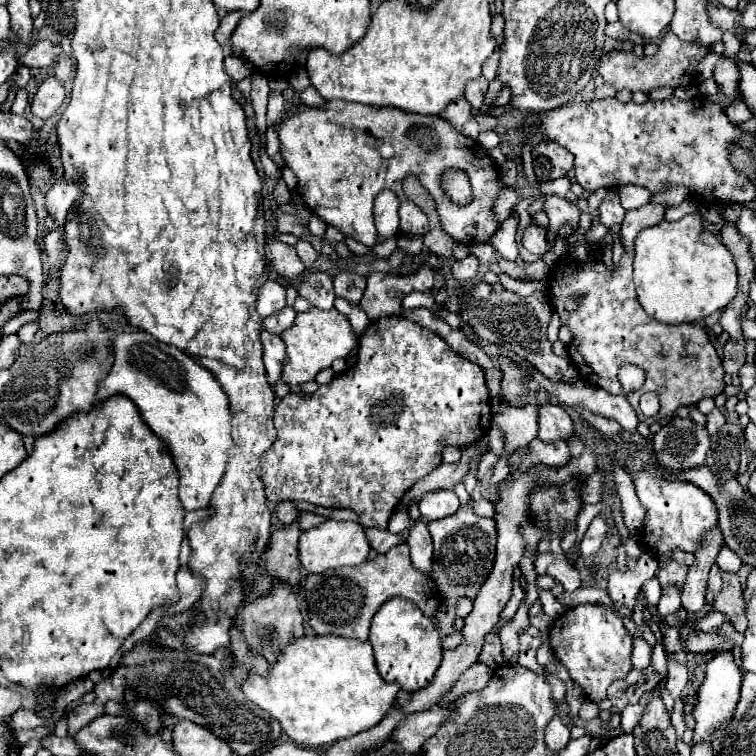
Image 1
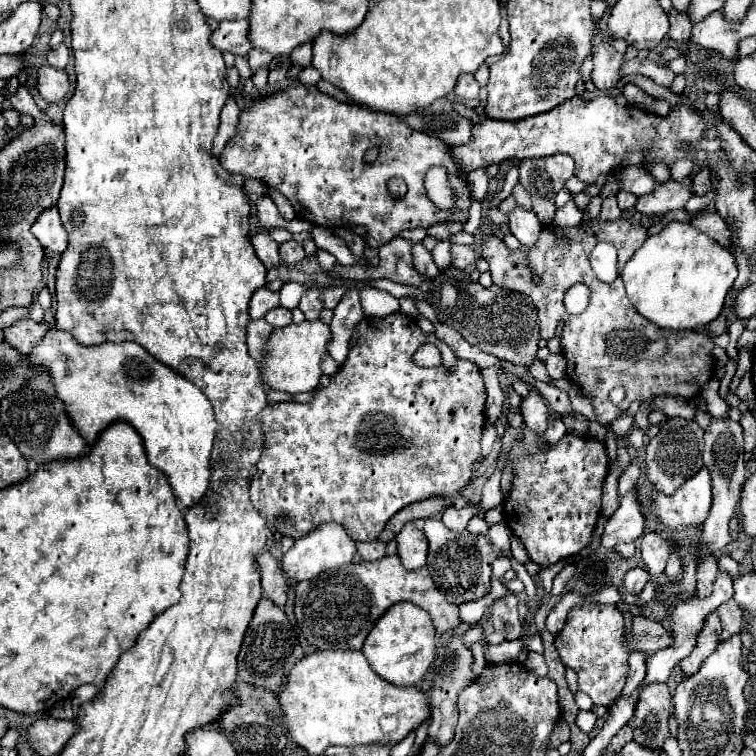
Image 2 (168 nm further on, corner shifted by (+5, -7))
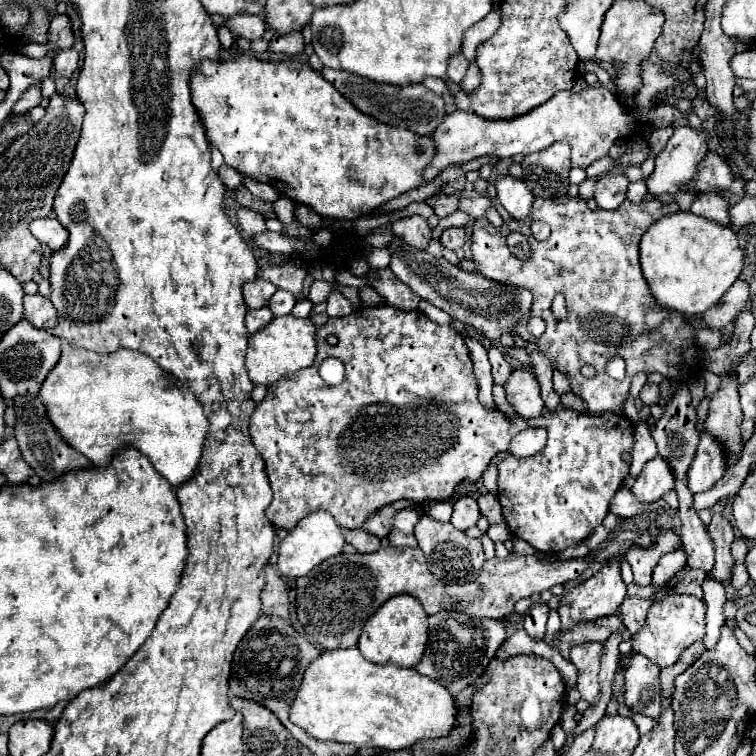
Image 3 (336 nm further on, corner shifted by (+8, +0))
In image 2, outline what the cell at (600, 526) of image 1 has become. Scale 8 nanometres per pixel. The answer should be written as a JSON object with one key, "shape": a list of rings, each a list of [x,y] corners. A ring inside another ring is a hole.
{"shape":[[[633,487],[623,499],[615,515],[611,515],[609,523],[605,525],[603,531],[603,547],[613,549],[615,543],[631,543],[637,537],[641,537],[645,529],[645,515],[641,511],[641,503],[637,497],[637,489]]]}

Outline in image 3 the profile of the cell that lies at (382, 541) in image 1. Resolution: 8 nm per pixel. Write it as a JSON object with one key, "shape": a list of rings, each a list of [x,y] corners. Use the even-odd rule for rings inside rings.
{"shape":[[[346,530],[344,538],[358,552],[376,552],[380,548],[380,540],[374,534],[368,534],[366,530]]]}

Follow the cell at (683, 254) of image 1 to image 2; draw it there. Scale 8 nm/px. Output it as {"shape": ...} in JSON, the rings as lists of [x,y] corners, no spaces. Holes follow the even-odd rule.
{"shape":[[[671,221],[663,231],[651,235],[641,245],[641,249],[627,261],[625,269],[621,271],[621,279],[625,283],[627,297],[637,307],[637,311],[657,327],[675,331],[697,329],[719,317],[725,305],[725,295],[733,287],[733,281],[737,279],[737,263],[733,253],[723,249],[717,241],[709,239],[705,233],[697,231],[691,223]]]}

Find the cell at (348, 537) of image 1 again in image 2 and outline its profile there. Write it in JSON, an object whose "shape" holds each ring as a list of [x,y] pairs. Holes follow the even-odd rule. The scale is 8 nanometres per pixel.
{"shape":[[[321,523],[317,529],[309,531],[305,537],[297,539],[293,543],[293,547],[283,555],[281,565],[287,577],[295,579],[295,581],[303,581],[303,579],[313,579],[319,573],[327,571],[327,569],[335,569],[335,567],[343,567],[347,563],[353,561],[353,555],[357,553],[355,543],[351,541],[351,537],[347,537],[345,529],[339,523]]]}

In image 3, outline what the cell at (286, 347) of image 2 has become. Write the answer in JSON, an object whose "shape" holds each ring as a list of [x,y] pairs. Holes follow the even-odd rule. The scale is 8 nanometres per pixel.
{"shape":[[[282,316],[274,318],[266,328],[252,334],[246,350],[246,370],[254,384],[272,386],[280,378],[292,376],[302,368],[314,364],[316,358],[316,326],[310,318],[294,318]]]}

